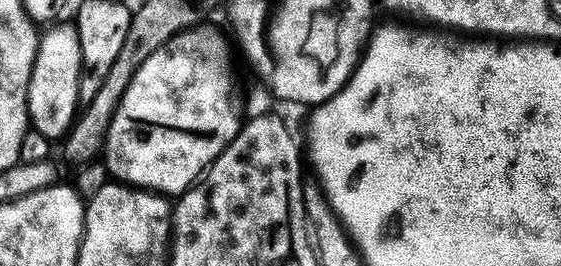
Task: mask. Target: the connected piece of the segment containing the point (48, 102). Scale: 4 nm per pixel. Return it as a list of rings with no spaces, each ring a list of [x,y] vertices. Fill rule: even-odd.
[[[75,24],[51,26],[48,34],[40,37],[40,45],[36,49],[34,67],[30,75],[30,87],[28,88],[28,119],[33,130],[41,133],[49,139],[63,138],[71,129],[73,121],[78,116],[78,83],[80,82],[80,40],[76,34]]]

